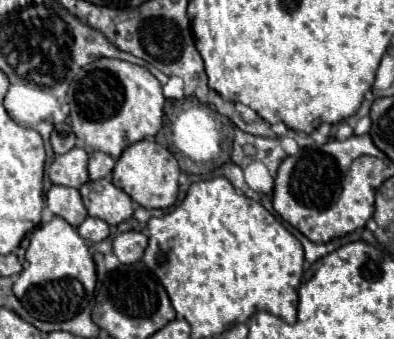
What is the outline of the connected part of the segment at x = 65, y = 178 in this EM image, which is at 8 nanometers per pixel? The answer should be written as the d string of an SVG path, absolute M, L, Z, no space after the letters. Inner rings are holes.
M73 148L71 152L57 156L49 168L49 178L53 184L81 188L89 182L87 152L83 148Z

